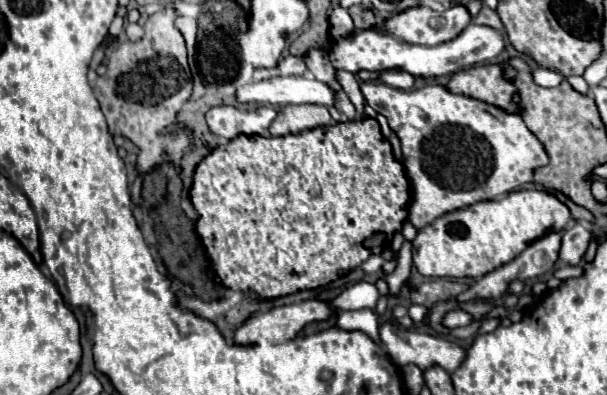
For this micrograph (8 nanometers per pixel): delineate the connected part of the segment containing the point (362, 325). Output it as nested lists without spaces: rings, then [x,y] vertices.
[[[374,308],[342,312],[338,316],[338,324],[336,326],[342,328],[342,330],[366,332],[374,342],[380,342],[380,336],[378,336],[378,314],[376,314]]]

